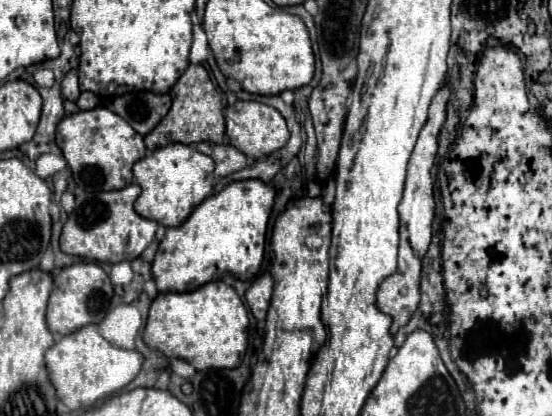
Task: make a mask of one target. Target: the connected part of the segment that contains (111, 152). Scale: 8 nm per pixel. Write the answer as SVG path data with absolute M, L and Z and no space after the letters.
M107 108L81 110L63 118L57 126L57 146L63 150L75 184L83 186L87 192L119 190L129 186L133 182L133 164L147 154L143 136Z

